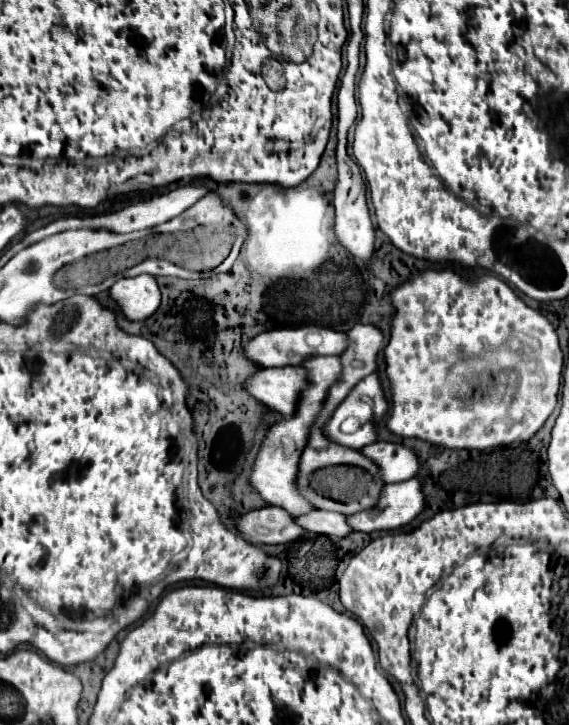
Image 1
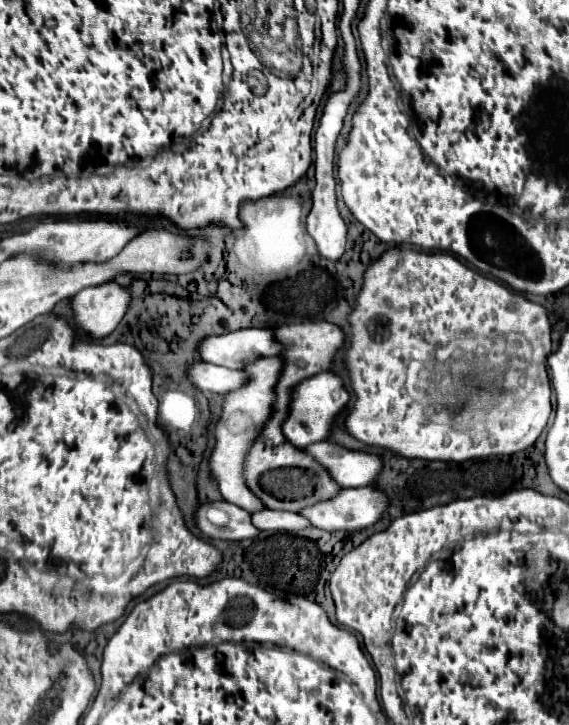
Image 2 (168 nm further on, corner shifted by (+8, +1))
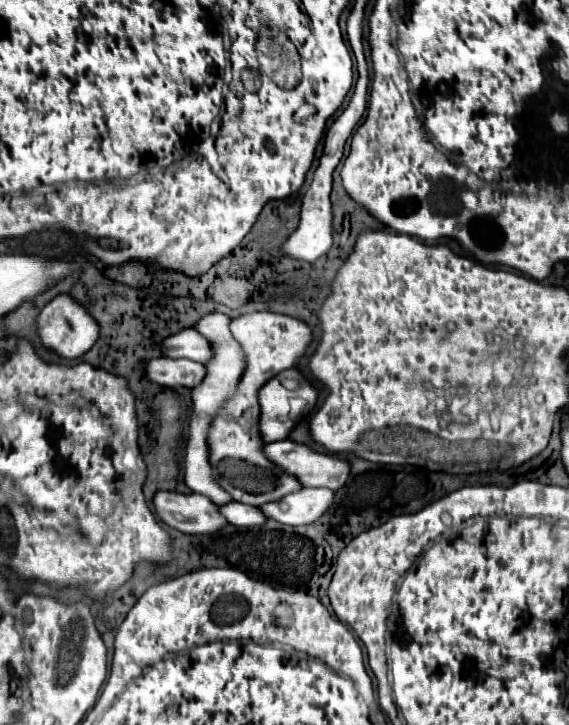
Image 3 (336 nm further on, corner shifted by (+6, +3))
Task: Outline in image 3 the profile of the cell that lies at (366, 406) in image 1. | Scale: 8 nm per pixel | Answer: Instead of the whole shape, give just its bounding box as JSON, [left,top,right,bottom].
[257,369,317,443]

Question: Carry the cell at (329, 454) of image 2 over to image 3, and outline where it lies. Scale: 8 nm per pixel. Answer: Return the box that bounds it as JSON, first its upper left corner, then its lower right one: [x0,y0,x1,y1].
[263,439,349,489]

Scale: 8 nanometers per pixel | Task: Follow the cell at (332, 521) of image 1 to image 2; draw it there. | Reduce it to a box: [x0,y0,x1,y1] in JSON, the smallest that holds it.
[253,509,311,531]

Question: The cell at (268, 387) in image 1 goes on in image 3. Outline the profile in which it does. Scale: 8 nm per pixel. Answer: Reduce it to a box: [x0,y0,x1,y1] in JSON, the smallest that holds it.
[143,359,205,387]

